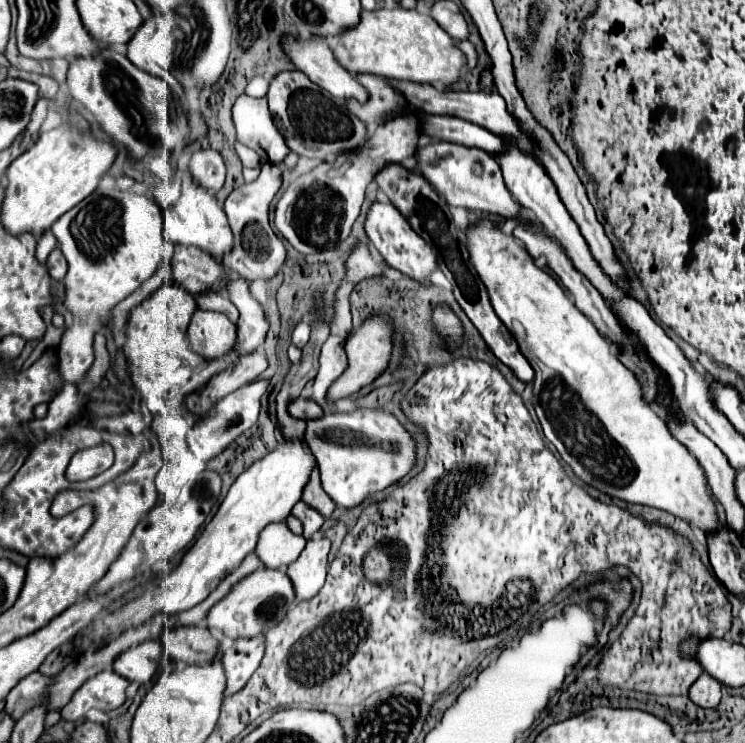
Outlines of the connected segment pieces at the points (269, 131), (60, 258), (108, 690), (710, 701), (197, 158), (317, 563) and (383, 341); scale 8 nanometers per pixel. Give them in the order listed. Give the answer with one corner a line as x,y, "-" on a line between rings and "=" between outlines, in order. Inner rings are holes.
240,95
232,107
232,119
236,125
236,133
238,133
238,141
250,149
254,149
264,161
268,163
280,163
284,161
284,157
290,153
290,147
286,145
286,139
282,135
282,131
276,127
272,113
268,109
268,99
266,97
250,97
250,95
=
58,249
58,251
54,251
54,255
50,255
50,257
48,257
46,265
48,265
48,273
50,273
56,281
62,281
62,279
66,277
68,263
66,263
66,259
64,259
64,255
62,255
62,251
60,251
60,249
=
102,671
88,679
60,711
64,721
82,721
90,709
114,711
126,701
126,687
130,683
114,671
=
702,673
700,679
696,679
690,687
690,699
698,707
716,707
722,697
722,683
710,677
708,673
=
200,149
190,159
190,173
194,175
194,179
202,187
208,187
210,191
216,193
224,183
226,165
224,165
224,159
222,159
222,155
218,151
=
318,539
308,541
300,557
288,565
288,577
294,587
294,603
312,599
326,579
326,565
328,565
328,551
330,541
=
370,317
366,319
366,323
362,323
362,327
346,341
346,353
348,353
348,369
346,373
336,379
336,383
332,383
332,387
328,389
328,397
332,401
338,401
342,397
348,397
352,393
356,393
360,387
372,383
388,365
390,359
390,349
392,349
392,327
388,323
386,317

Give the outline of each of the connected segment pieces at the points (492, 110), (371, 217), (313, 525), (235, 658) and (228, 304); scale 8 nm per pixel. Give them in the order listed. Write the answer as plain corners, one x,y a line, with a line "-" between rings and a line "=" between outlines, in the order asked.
400,81
400,87
406,91
406,95
410,95
410,107
418,107
420,111
428,113
428,115
450,115
450,117
460,117
466,119
470,123
476,123
488,131
492,131
494,135
508,135
512,137
512,141
522,147
524,151
534,155
534,143
522,135
522,129
518,127
518,123
514,121
514,117
506,111
506,101
494,91
494,93
486,93
486,91
478,91
478,93
464,93
464,91
440,91
434,85
420,85
420,83
410,83
410,81
=
376,201
370,207
370,213
368,213
368,219
366,219
364,227
366,227
366,233
368,233
370,241
372,241
372,245
380,251
384,261
390,267
398,269
400,273
408,275
410,279
414,279
418,283
428,283
430,275
438,269
436,251
410,227
410,223
406,223
406,219
396,211
394,205
=
300,501
300,503
296,503
292,507
292,515
302,521
302,525
304,525
304,537
306,539
310,539
310,535
316,533
322,527
322,523
324,523
324,517
314,507
310,507
304,501
=
254,637
254,639
236,639
224,649
222,657
222,667
226,675
226,689
224,697
234,695
240,691
246,681
252,677
256,671
258,663
264,657
264,637
=
210,291
210,293
198,295
196,301
198,301
198,309
220,311
220,313
224,313
232,323
238,321
238,309
236,309
234,303
228,299
228,295
222,293
222,291

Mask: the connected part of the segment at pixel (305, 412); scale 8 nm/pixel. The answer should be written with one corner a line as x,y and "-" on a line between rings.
306,397
294,399
294,403
290,403
288,411
292,417
298,417
298,419
320,419
324,415
322,407
314,399
306,399

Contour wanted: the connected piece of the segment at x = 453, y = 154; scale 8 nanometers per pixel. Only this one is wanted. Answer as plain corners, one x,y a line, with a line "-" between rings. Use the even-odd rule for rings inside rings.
450,141
430,143
418,149
418,171
422,171
426,179
430,179
430,185
438,193
446,195
446,201
452,207
462,207
486,215
492,213
504,219
526,219
522,207
514,201
502,179
502,169
498,167
498,161
482,149
464,147

